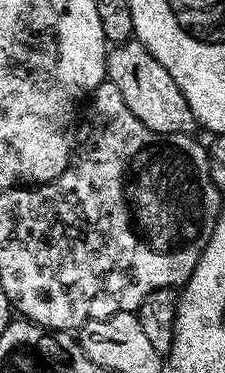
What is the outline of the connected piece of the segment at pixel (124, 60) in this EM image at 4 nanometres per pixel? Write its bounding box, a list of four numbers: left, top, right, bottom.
[105,38,199,134]

